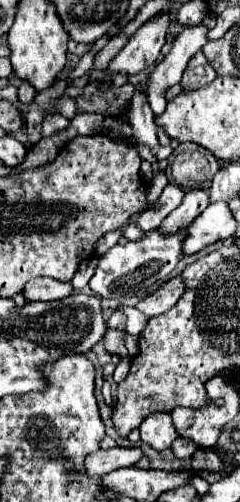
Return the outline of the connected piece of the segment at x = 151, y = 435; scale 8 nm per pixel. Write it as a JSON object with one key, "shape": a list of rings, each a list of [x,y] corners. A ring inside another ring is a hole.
{"shape":[[[156,412],[144,418],[140,424],[140,438],[156,450],[170,448],[178,438],[178,432],[172,424],[172,416],[168,412]]]}

